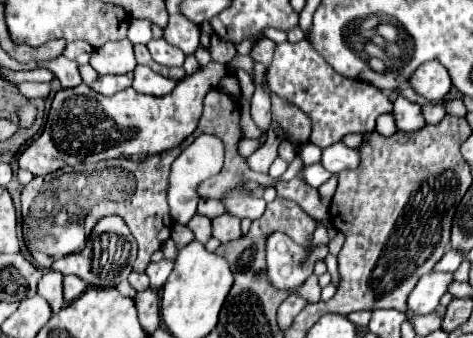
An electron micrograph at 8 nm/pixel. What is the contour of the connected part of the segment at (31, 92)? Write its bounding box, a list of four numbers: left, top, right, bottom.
[18,82,51,99]

